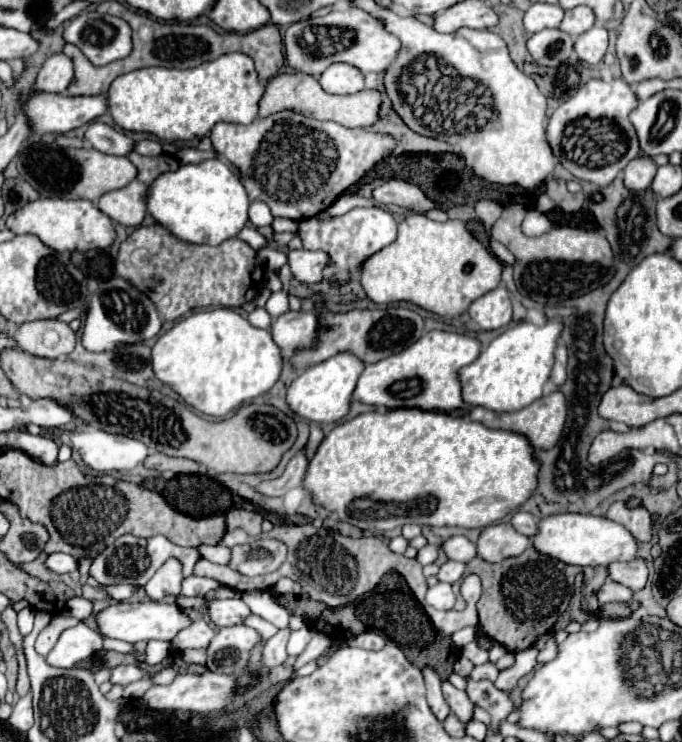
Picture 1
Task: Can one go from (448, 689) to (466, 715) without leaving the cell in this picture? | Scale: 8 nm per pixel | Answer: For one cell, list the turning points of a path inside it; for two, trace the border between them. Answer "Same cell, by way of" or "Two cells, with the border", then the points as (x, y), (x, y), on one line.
Same cell, by way of (462, 701)

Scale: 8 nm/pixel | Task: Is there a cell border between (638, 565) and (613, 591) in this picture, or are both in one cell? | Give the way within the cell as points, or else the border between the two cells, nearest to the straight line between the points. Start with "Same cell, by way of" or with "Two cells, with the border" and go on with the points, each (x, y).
Two cells, with the border (608, 578), (610, 578), (612, 581), (616, 581), (616, 583), (621, 583), (622, 585), (629, 587), (634, 592)

